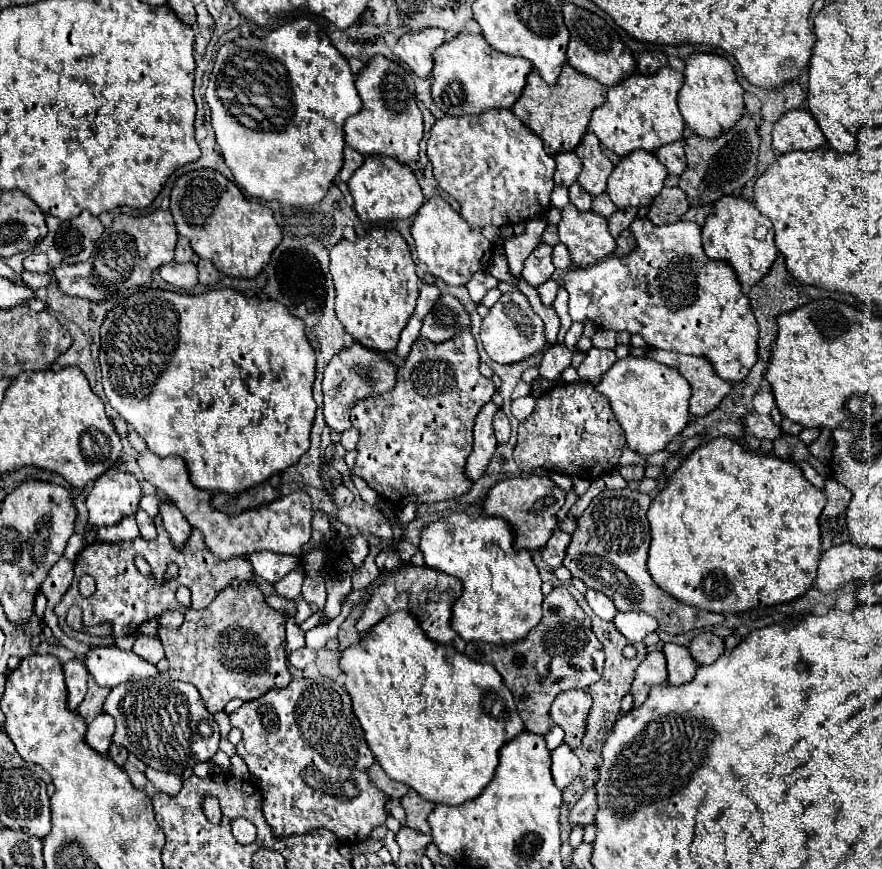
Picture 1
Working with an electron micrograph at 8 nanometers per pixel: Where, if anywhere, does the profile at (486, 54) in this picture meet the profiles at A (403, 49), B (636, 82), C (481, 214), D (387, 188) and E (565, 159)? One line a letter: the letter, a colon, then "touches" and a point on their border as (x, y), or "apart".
A: touches (432, 57)
B: apart
C: touches (476, 114)
D: apart
E: apart

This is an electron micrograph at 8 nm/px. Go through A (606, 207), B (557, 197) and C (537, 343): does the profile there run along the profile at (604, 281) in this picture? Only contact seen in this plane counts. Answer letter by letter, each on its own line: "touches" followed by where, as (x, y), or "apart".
A: apart
B: apart
C: apart

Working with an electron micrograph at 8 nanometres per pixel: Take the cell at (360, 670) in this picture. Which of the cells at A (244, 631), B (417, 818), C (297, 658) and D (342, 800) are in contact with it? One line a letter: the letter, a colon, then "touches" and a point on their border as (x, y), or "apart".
A: apart
B: touches (421, 796)
C: apart
D: touches (353, 709)

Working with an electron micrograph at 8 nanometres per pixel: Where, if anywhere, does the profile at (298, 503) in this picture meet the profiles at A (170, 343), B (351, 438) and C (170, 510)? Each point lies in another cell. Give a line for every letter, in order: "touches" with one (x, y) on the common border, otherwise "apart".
A: touches (185, 466)
B: apart
C: touches (182, 513)

